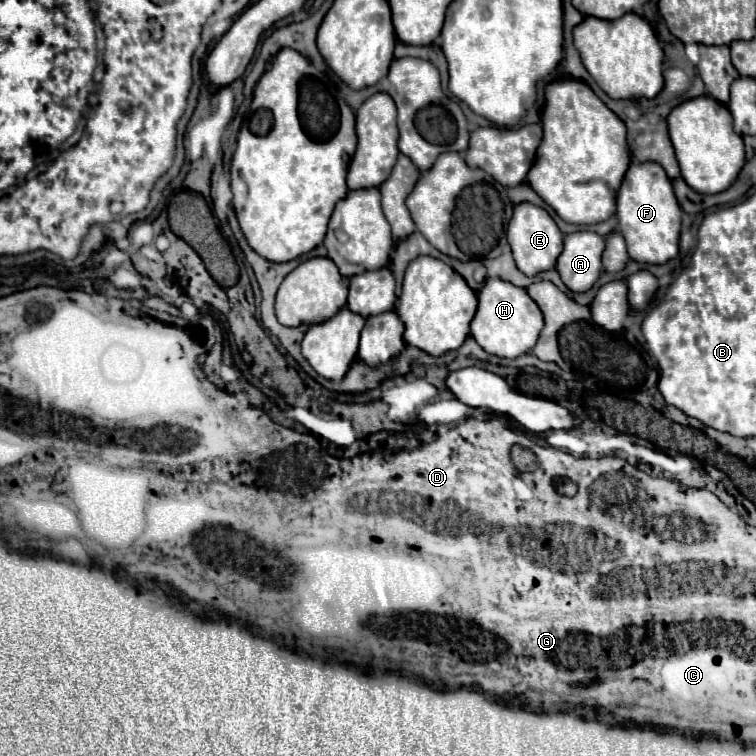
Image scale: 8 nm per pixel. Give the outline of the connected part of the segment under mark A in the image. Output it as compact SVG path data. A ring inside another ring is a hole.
M573 232L565 236L565 248L557 258L555 270L563 284L577 294L587 292L601 276L601 254L605 238L595 232Z

